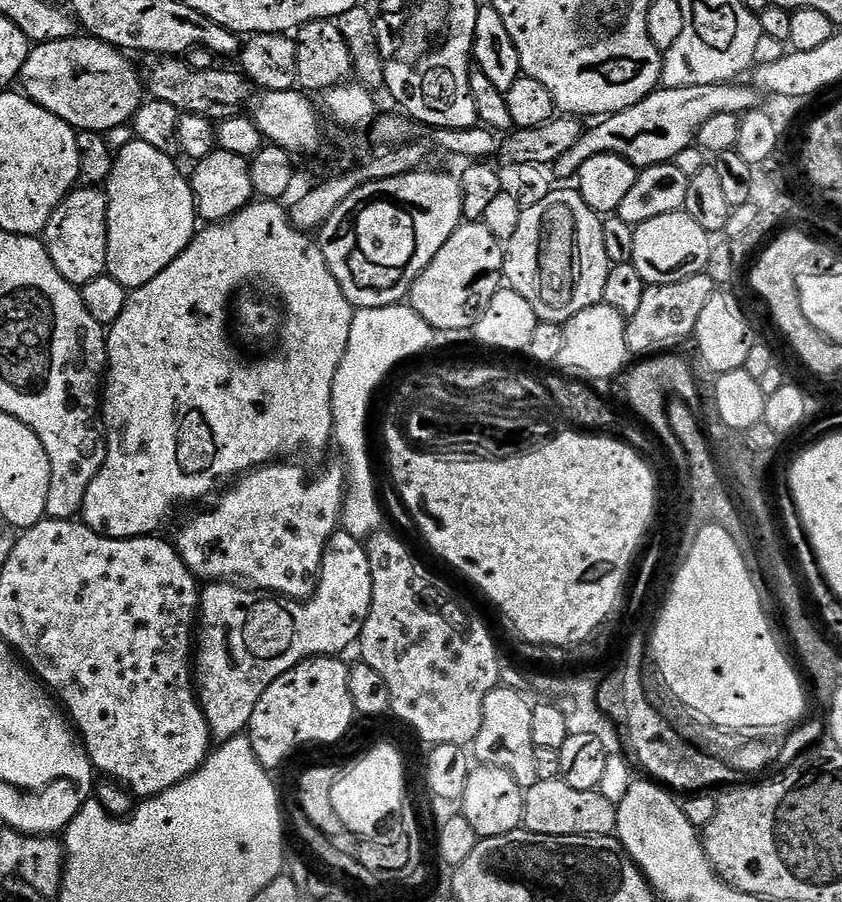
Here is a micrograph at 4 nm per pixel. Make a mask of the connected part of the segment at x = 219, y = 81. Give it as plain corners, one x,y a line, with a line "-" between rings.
160,58
146,72
146,88
151,99
170,102
181,114
189,112
199,116
207,116
213,122
229,120
231,116
239,116
249,107
253,99
254,85
243,71
227,72
224,68
191,68
184,58

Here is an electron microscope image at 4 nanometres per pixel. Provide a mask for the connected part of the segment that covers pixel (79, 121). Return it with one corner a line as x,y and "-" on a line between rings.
84,34
71,36
68,40
46,42
35,45
29,51
26,62
20,71
20,80
23,95
28,96
36,104
41,104
50,114
54,114
81,132
96,131
110,134
115,128
120,128
129,123
135,116
142,103
142,76
136,73
136,68
128,60
123,51
110,46
101,40
94,40

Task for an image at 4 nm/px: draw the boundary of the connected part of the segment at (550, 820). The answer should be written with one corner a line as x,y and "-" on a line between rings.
542,778
524,793
523,827
551,836
611,836
616,830
616,809
599,790
574,790
562,778

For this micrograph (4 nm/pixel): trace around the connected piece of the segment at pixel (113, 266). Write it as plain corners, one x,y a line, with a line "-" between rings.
132,138
115,153
112,173
106,181
108,198
108,245
106,246
107,275
114,278
123,288
135,290
146,286
170,262
181,256
190,246
198,231
198,213
196,199
192,193
189,177
180,173
177,161
173,157
162,154
162,150
154,150
150,142
142,142

